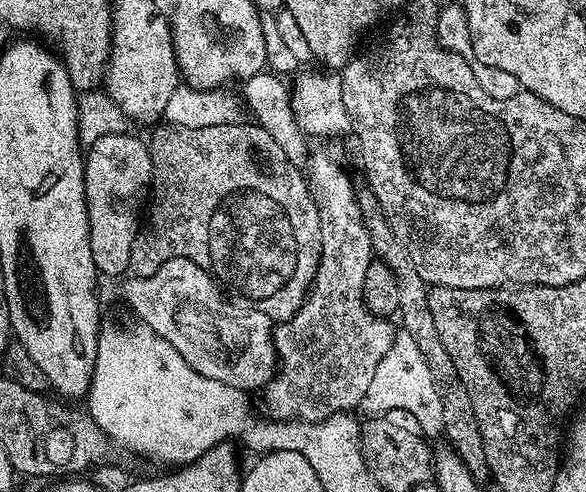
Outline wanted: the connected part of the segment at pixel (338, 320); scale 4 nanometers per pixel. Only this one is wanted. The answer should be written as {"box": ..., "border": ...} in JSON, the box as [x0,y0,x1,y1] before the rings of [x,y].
{"box":[262,148,397,424],"border":[[[320,148],[311,153],[306,161],[306,179],[312,196],[316,200],[321,218],[321,256],[312,279],[312,287],[302,306],[293,316],[277,323],[274,328],[278,367],[272,381],[262,389],[267,415],[272,420],[290,420],[305,424],[317,424],[339,412],[359,409],[370,387],[370,378],[378,370],[378,362],[386,358],[386,350],[394,342],[397,329],[391,319],[375,316],[363,302],[363,282],[367,267],[374,259],[370,234],[360,214],[358,188],[352,185],[348,172],[336,161],[336,156]]]}

